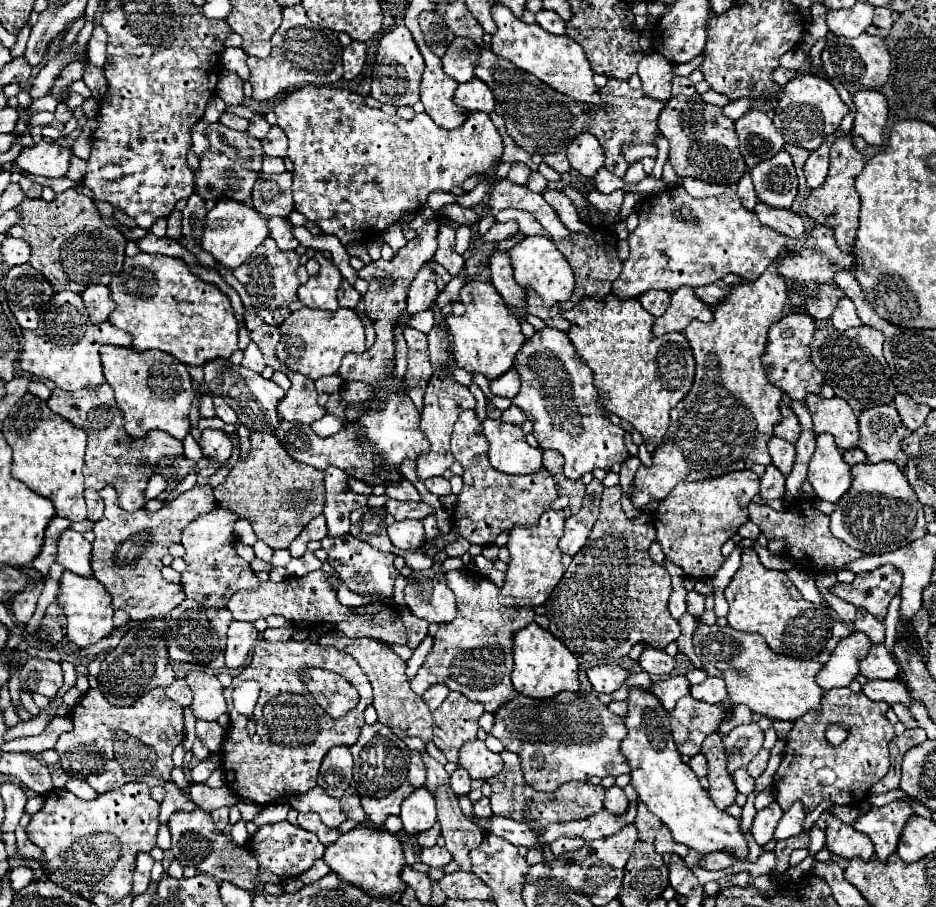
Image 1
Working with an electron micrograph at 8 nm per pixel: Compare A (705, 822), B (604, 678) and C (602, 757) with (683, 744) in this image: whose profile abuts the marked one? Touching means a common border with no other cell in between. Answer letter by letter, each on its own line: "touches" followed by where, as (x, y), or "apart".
A: touches (672, 735)
B: apart
C: apart

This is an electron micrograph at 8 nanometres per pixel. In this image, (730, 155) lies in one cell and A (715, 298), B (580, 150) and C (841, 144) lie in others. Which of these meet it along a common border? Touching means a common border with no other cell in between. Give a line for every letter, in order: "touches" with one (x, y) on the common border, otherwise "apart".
A: apart
B: apart
C: apart

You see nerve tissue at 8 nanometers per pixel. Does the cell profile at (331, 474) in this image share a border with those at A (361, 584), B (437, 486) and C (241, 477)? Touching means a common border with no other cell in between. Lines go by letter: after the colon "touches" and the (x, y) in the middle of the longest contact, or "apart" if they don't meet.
A: touches (338, 536)
B: apart
C: touches (325, 492)

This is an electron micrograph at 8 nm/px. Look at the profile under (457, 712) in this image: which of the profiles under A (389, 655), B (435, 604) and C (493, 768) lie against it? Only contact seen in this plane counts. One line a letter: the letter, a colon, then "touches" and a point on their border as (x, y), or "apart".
A: touches (431, 725)
B: apart
C: touches (461, 746)

